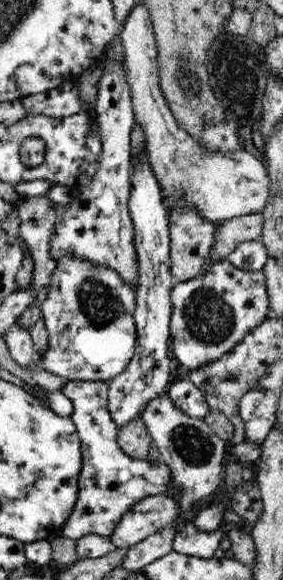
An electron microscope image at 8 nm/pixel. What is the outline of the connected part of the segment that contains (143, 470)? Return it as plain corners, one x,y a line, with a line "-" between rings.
69,380
60,387
60,392
66,395
73,404
73,415
70,419
76,425
78,436
82,445
82,468
80,471
79,495
75,507
66,523
62,525
61,534
63,537
75,540
82,535
95,534
109,536
113,533
114,527
120,523
125,512
129,512
140,499
147,496
173,496
173,481
166,466
166,462
159,459
156,464
151,464
146,458
135,458
125,453
117,441
117,425
111,418
108,407
108,384
104,381
81,381

